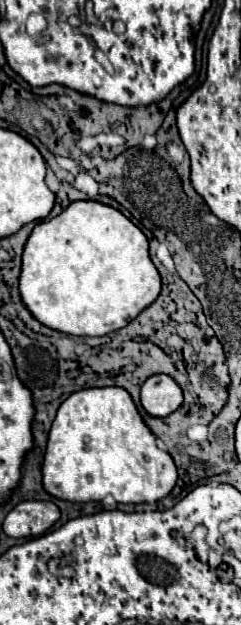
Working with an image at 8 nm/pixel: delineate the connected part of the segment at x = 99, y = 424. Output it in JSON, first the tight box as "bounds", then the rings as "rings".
{"bounds":[41,388,177,504],"rings":[[[89,388],[59,406],[49,430],[41,482],[49,496],[67,502],[101,502],[111,494],[117,502],[139,504],[165,498],[177,482],[177,468],[169,452],[157,448],[127,390]]]}

